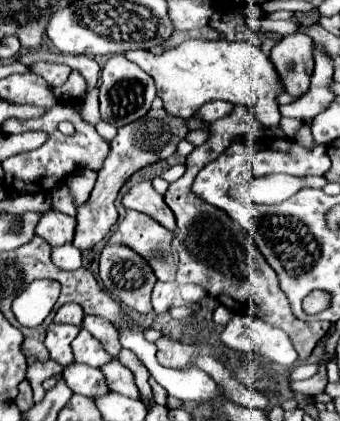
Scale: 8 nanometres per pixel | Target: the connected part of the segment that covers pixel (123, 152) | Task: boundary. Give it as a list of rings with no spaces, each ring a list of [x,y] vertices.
[[[165,108],[149,110],[137,122],[131,122],[131,124],[119,128],[117,136],[111,140],[111,152],[105,160],[103,170],[97,176],[91,198],[83,206],[77,208],[77,232],[75,232],[73,244],[79,250],[93,248],[99,240],[103,240],[107,236],[111,226],[117,222],[119,214],[115,208],[115,198],[117,198],[121,186],[129,180],[129,176],[133,176],[137,170],[145,168],[153,162],[161,162],[161,160],[169,158],[171,154],[175,154],[177,144],[185,138],[185,134],[187,134],[185,122],[181,118],[173,118],[171,114],[165,114]]]

